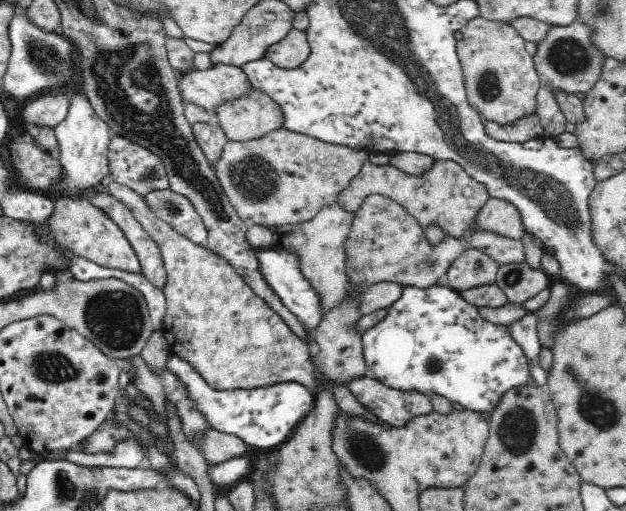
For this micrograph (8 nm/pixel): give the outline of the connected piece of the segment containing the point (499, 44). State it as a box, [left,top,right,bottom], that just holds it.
[456,16,540,126]

